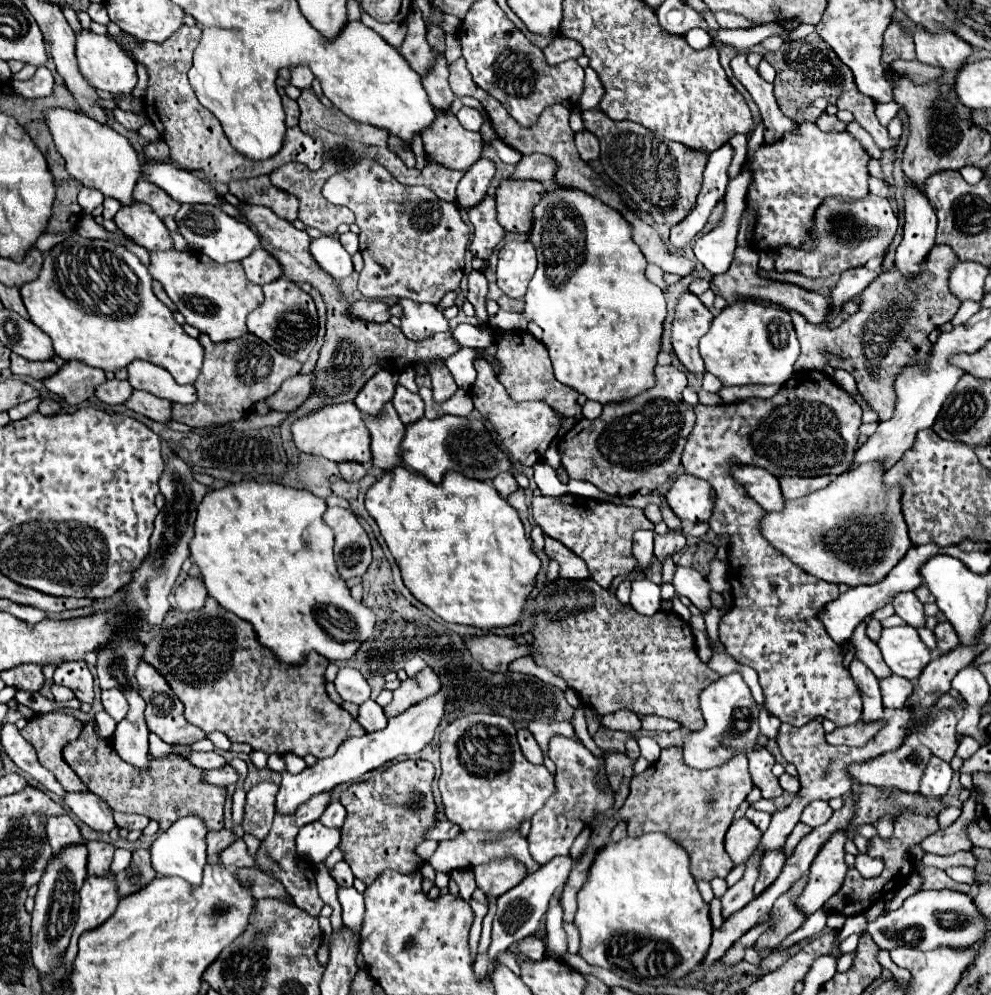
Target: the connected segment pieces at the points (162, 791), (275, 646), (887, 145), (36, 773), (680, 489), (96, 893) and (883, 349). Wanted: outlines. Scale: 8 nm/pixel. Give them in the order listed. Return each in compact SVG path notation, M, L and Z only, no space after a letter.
M89 720L89 724L83 726L79 738L63 746L63 760L73 768L73 772L93 794L97 794L109 804L109 808L119 810L123 814L135 812L157 820L161 832L165 832L177 818L187 814L205 820L209 830L223 828L225 788L205 784L203 770L191 766L185 758L169 756L163 760L155 760L149 756L149 770L137 770L131 764L123 762L119 754L115 754L109 740L97 738L95 722Z
M251 480L229 484L221 490L213 490L209 494L205 494L205 498L201 500L199 510L197 510L195 536L191 540L191 558L201 570L201 578L205 582L209 596L213 596L223 608L237 614L241 620L251 622L253 628L255 628L255 634L259 638L259 644L269 648L279 662L291 664L291 666L301 666L305 662L305 658L309 656L309 652L317 652L319 656L327 658L329 662L351 660L355 656L355 652L359 650L359 644L363 644L373 634L373 628L375 628L375 622L377 622L373 610L367 608L363 602L353 600L345 580L339 578L335 558L333 558L333 530L323 522L325 510L327 510L325 500L317 498L315 494L311 494L307 490L295 490L295 488L289 488L289 486L283 486L283 484L275 484L275 482L251 482Z
M858 89L843 91L837 98L837 108L839 110L849 110L853 112L855 120L873 136L879 148L883 150L893 150L899 144L899 138L889 138L887 128L883 128L875 116L875 102L873 98L867 98Z
M5 724L3 730L1 730L1 744L3 744L3 750L9 754L9 758L23 770L27 772L33 780L37 780L43 788L47 788L49 792L57 794L59 798L63 798L65 788L57 782L57 778L39 764L37 760L37 754L35 754L35 748L25 740L21 738L17 726L13 724Z
M681 474L667 492L667 504L683 524L707 522L715 506L715 492L707 480Z
M107 874L103 878L87 878L83 888L79 890L81 902L79 902L79 918L77 924L73 928L73 936L71 936L71 944L67 948L65 954L65 978L71 974L73 970L73 960L77 956L77 940L83 932L93 930L97 926L101 926L107 918L111 918L111 914L115 912L117 904L119 904L119 894L117 894L117 886L115 886L115 878L113 874Z
M935 246L927 256L923 274L917 278L903 278L897 268L885 270L863 290L861 310L855 316L849 316L835 330L811 324L799 312L789 310L797 338L801 342L801 354L795 362L795 372L821 372L827 366L825 354L829 352L833 354L831 366L843 368L855 378L859 394L877 412L879 420L891 418L895 404L895 376L905 364L929 356L929 332L945 322L951 322L959 310L961 302L949 292L949 274L955 264L957 254L949 246Z

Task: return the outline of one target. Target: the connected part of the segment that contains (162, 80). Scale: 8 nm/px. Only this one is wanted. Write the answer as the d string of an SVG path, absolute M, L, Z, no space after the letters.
M181 26L167 42L139 42L131 38L129 34L121 34L119 38L113 38L119 46L127 46L131 50L131 56L147 66L149 72L149 88L143 98L147 118L153 122L153 126L161 132L161 138L171 148L171 162L181 166L183 170L193 170L197 176L205 176L209 182L233 182L233 180L245 180L255 178L261 174L271 174L283 164L289 162L301 162L309 166L311 170L319 170L325 162L325 144L319 138L311 138L309 134L301 132L299 128L289 128L285 136L285 144L281 152L269 160L253 162L245 156L237 154L237 150L229 144L221 122L199 104L189 80L187 70L191 68L193 50L197 48L201 40L201 30L197 26Z

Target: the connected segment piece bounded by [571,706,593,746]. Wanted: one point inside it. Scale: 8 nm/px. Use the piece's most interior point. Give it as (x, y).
(579, 725)

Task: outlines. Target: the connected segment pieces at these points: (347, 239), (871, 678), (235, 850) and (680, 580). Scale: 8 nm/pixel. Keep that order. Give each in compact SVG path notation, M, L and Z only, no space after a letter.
M353 232L339 234L339 242L347 248L349 254L355 254L355 252L359 250L359 238L357 238L357 234L353 234Z
M853 658L849 672L861 692L863 698L863 722L873 722L873 720L883 720L885 718L885 710L881 704L881 692L879 692L879 682L875 678L875 674L863 666L863 662L859 662L859 658Z
M241 838L235 840L231 846L227 846L225 850L221 850L217 856L219 856L219 862L227 868L253 868L255 866L255 862L247 854L247 846Z
M677 566L675 570L675 578L673 578L673 586L677 588L677 592L685 598L691 600L693 606L697 606L701 612L707 612L711 608L711 586L709 582L693 568L681 568Z

